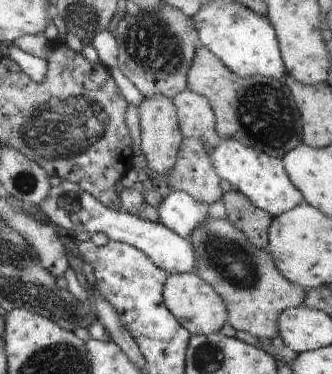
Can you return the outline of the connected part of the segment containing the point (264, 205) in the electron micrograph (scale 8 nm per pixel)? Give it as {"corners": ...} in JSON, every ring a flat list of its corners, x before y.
{"corners":[[220,139,219,144,211,150,210,157,215,172,231,184,232,190,247,196,255,207,268,212,272,217,279,216,304,201,301,192,289,180,280,158,255,152,235,139]]}

